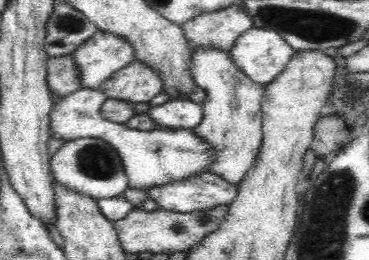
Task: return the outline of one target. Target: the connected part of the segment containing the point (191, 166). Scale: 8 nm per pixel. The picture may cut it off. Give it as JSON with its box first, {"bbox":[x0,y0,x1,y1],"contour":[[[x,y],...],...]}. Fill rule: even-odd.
{"bbox":[50,88,217,190],"contour":[[[82,88],[53,103],[50,111],[51,136],[74,140],[76,138],[100,138],[116,149],[121,158],[128,188],[145,190],[166,186],[192,178],[197,174],[210,173],[209,166],[217,157],[217,150],[202,140],[195,129],[136,130],[126,125],[106,120],[101,108],[107,96],[99,88]]]}

